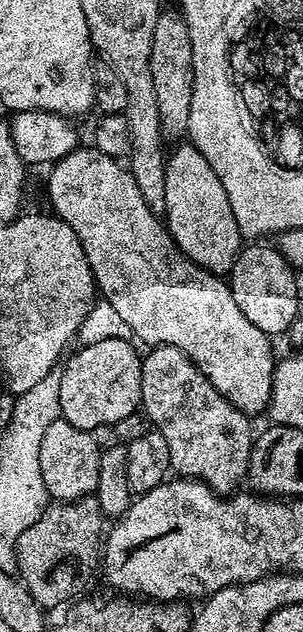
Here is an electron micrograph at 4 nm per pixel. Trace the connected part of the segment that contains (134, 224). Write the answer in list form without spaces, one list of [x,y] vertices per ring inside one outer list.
[[[82,144],[79,145],[78,149],[68,152],[68,156],[64,156],[59,162],[53,163],[49,167],[48,173],[50,173],[50,179],[46,182],[46,194],[50,197],[51,207],[49,206],[49,209],[57,217],[62,218],[64,224],[68,224],[68,228],[72,228],[72,232],[76,232],[76,236],[84,248],[84,256],[88,256],[88,264],[92,268],[97,293],[108,304],[112,304],[112,308],[116,308],[116,313],[123,318],[127,331],[131,335],[135,334],[133,337],[139,343],[147,342],[145,345],[150,348],[156,346],[180,348],[180,352],[188,355],[196,364],[196,368],[200,368],[200,372],[204,372],[204,376],[214,385],[216,392],[223,394],[232,405],[243,410],[248,416],[255,416],[254,414],[260,413],[261,410],[263,413],[270,404],[276,365],[274,350],[270,347],[271,335],[260,332],[260,328],[256,328],[256,324],[252,324],[252,320],[248,320],[248,316],[244,316],[244,312],[240,312],[240,307],[236,305],[236,299],[232,297],[230,283],[225,277],[200,268],[191,258],[184,256],[184,252],[180,252],[180,248],[174,242],[174,237],[166,229],[165,221],[159,215],[154,214],[152,208],[148,208],[148,204],[144,204],[144,196],[140,196],[140,188],[136,188],[136,180],[130,175],[129,169],[119,159],[104,156],[104,152],[100,152],[93,144]]]

